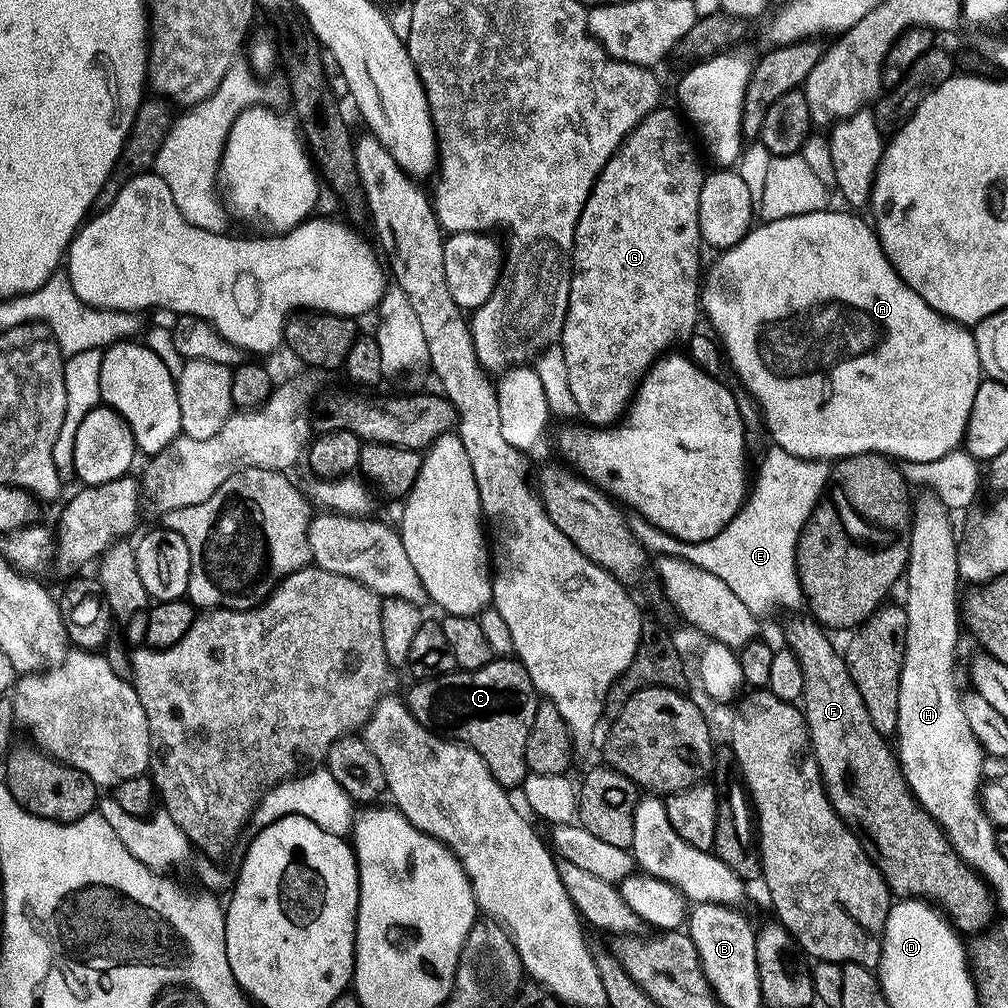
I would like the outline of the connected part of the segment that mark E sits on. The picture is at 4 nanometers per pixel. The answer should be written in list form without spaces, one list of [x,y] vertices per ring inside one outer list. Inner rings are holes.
[[[777,446],[769,449],[760,469],[757,472],[755,469],[751,495],[745,499],[740,513],[714,538],[702,542],[680,540],[680,548],[676,548],[676,556],[722,578],[722,582],[726,582],[726,586],[730,586],[730,590],[738,594],[742,606],[749,608],[757,618],[764,618],[767,612],[772,612],[775,608],[796,608],[799,604],[801,607],[800,579],[796,576],[796,547],[810,514],[830,484],[830,468],[825,461],[807,460]]]

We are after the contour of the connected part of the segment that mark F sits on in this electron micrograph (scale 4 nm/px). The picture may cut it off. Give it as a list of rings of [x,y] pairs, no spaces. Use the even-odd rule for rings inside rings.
[[[804,616],[786,621],[784,636],[788,639],[785,640],[787,647],[791,648],[802,662],[804,675],[802,711],[804,720],[808,723],[812,757],[815,758],[820,776],[824,779],[824,789],[830,806],[839,814],[840,821],[859,836],[867,852],[874,853],[878,870],[883,874],[893,897],[928,901],[939,908],[961,934],[979,934],[985,931],[993,923],[992,915],[997,915],[998,912],[991,888],[956,853],[948,840],[948,835],[940,829],[940,823],[917,802],[916,795],[910,790],[900,768],[897,753],[874,726],[874,722],[870,722],[866,702],[862,702],[862,694],[858,694],[858,686],[854,686],[854,678],[850,678],[850,670],[843,655],[839,651],[836,653],[836,648],[828,637],[831,635],[815,620]]]

